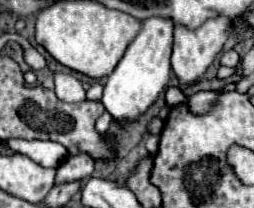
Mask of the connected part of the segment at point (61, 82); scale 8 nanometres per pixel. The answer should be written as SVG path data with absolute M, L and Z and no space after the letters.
M68 73L54 75L54 91L56 91L56 97L62 101L84 101L86 99L86 91L82 89L80 81Z

